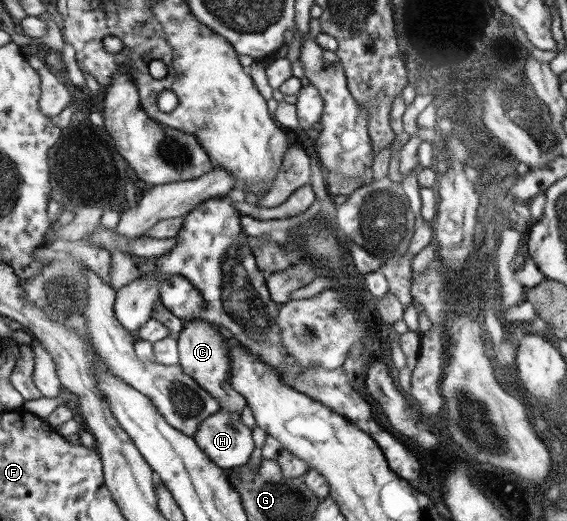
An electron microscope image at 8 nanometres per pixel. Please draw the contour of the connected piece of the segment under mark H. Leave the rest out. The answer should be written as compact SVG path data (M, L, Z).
M218 410L203 419L194 437L199 450L222 470L247 464L254 449L251 430L242 425L239 414Z

